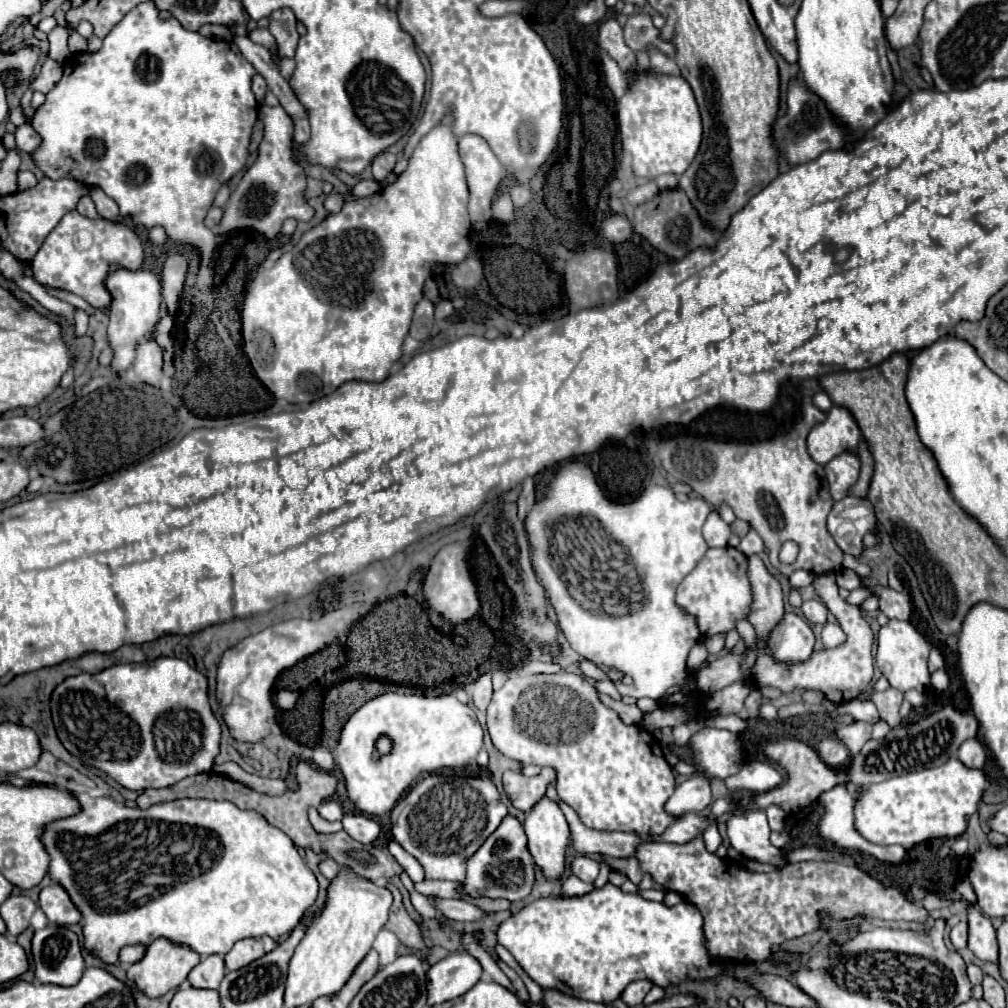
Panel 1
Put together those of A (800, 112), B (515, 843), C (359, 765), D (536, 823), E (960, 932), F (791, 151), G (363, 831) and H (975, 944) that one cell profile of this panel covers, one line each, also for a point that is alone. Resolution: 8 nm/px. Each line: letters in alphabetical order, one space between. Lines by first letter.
A F
B
C
D
E
G
H

